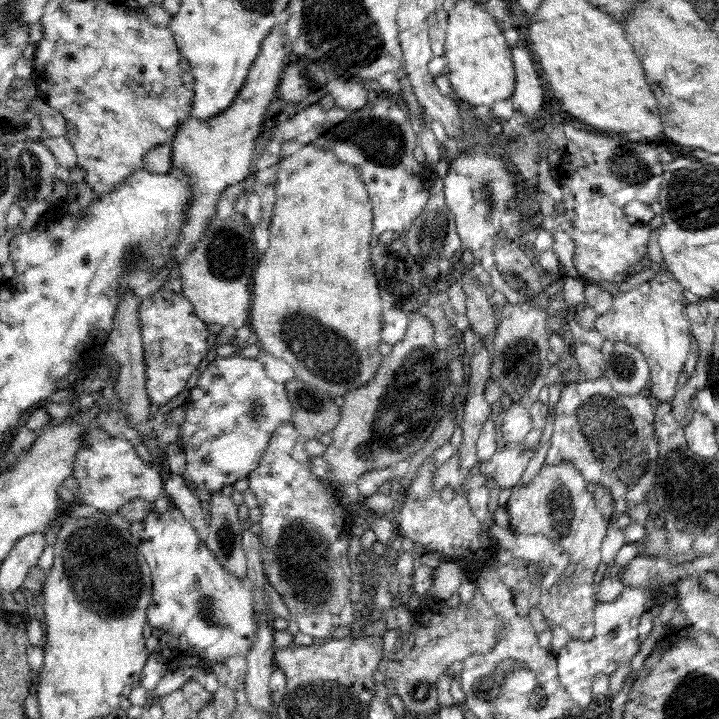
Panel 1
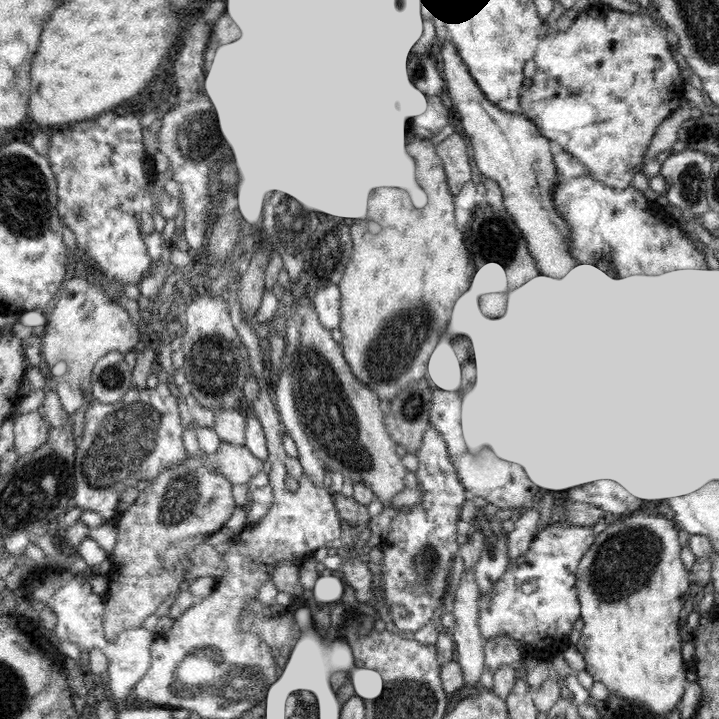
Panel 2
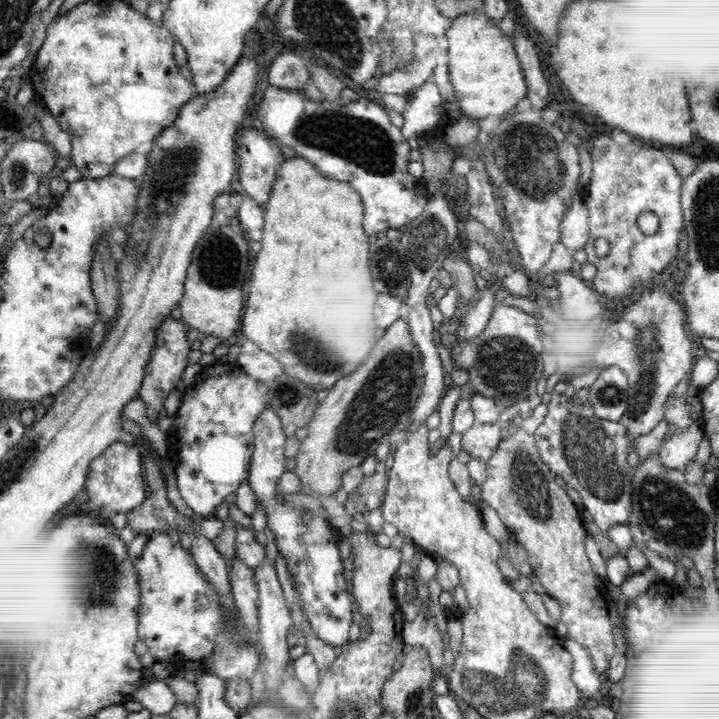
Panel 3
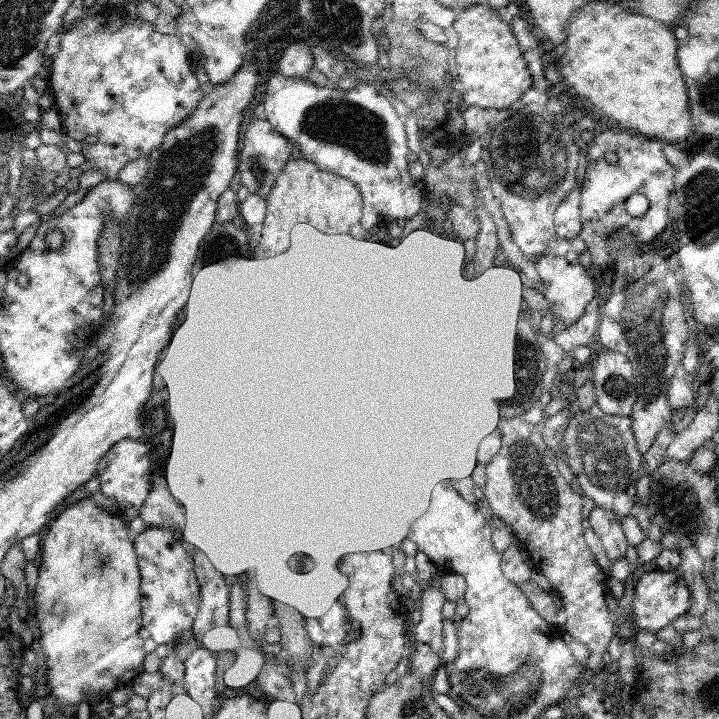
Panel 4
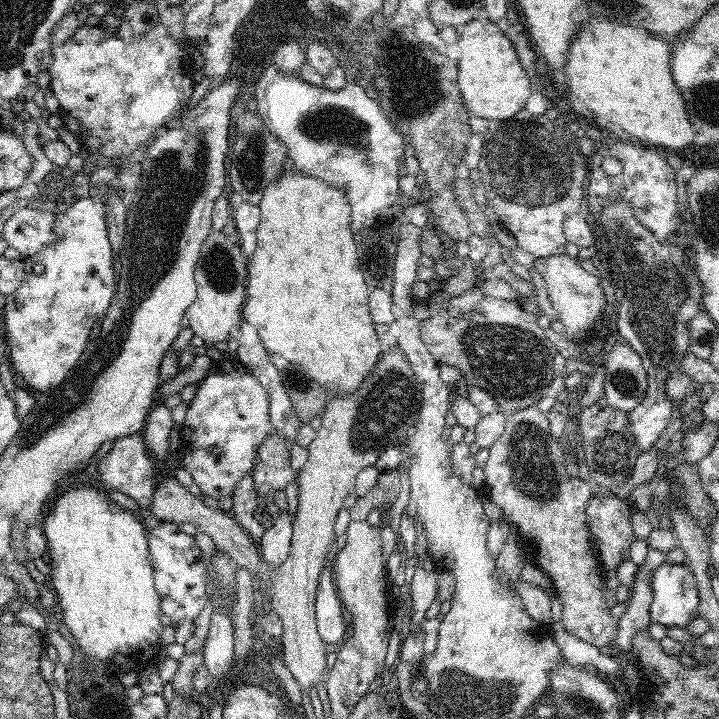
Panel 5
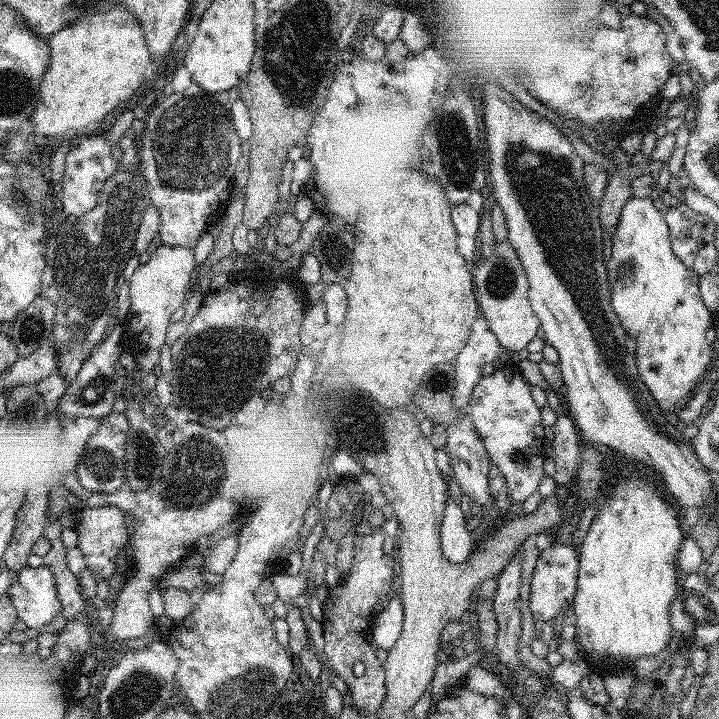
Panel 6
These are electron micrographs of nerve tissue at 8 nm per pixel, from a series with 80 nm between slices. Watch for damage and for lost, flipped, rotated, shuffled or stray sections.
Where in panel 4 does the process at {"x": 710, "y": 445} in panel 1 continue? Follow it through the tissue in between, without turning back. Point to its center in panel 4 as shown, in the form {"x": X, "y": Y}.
{"x": 706, "y": 421}

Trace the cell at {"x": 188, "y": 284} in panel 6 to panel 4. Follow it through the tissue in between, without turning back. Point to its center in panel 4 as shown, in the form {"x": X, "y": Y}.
{"x": 569, "y": 289}

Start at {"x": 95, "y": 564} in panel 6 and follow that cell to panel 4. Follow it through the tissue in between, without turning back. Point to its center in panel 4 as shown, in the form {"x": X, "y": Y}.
{"x": 607, "y": 527}

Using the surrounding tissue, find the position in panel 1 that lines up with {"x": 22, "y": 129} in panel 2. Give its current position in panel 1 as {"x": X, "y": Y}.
{"x": 676, "y": 148}

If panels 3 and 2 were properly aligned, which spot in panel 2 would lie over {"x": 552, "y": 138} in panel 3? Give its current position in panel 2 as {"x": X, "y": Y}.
{"x": 174, "y": 117}

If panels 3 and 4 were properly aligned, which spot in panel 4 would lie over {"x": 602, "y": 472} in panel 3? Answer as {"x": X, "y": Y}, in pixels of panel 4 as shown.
{"x": 614, "y": 467}

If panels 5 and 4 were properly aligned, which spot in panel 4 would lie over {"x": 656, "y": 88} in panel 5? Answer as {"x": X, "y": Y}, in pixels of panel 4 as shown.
{"x": 664, "y": 80}

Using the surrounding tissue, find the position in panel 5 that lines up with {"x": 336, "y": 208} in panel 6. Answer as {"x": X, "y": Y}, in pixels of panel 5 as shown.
{"x": 370, "y": 219}

